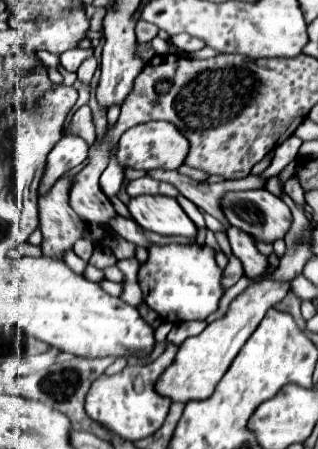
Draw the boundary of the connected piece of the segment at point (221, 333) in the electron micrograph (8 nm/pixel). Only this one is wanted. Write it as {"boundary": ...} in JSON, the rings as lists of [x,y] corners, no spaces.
{"boundary":[[[260,281],[256,285],[250,285],[246,291],[242,291],[232,303],[232,313],[226,313],[222,319],[212,321],[200,335],[188,337],[174,359],[174,363],[164,371],[160,377],[156,391],[170,397],[172,401],[192,401],[192,399],[206,399],[214,393],[218,381],[228,371],[230,363],[242,349],[242,345],[248,341],[248,337],[254,333],[258,323],[264,319],[266,311],[274,307],[278,301],[284,299],[286,291],[290,289],[288,283],[274,283],[274,281]]]}

